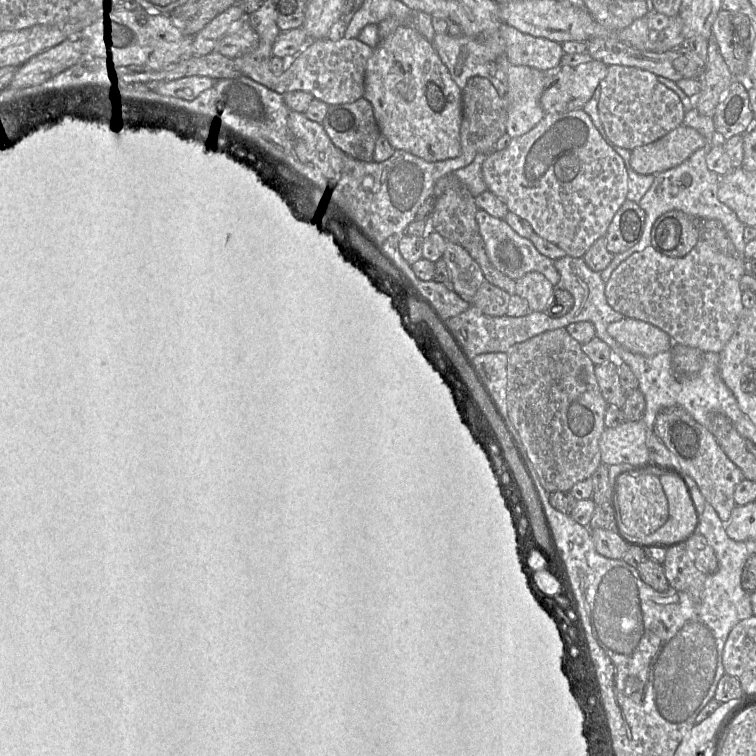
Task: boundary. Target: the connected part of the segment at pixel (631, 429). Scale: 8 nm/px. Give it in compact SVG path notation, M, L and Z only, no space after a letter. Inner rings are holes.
M644 419L606 428L600 439L602 463L635 465L649 460L647 430L648 422Z

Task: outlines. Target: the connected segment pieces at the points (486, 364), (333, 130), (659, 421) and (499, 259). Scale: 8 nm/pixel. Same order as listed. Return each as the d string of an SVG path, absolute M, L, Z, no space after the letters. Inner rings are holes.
M507 352L482 353L471 362L481 382L506 422L511 422L507 404Z
M364 97L352 103L329 105L321 124L333 144L346 155L365 162L374 161L380 130L373 107Z
M682 407L661 410L655 417L652 429L677 458L681 473L693 478L706 502L714 508L721 521L726 524L736 507L735 489L745 478L741 470L724 453L713 434Z
M482 209L477 210L476 220L485 244L486 254L497 270L515 281L529 272L539 272L543 274L554 287L561 287L561 275L555 268L554 262L542 255L530 239L518 235L504 219L493 217Z

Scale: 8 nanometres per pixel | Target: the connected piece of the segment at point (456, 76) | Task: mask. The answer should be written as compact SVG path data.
M502 23L497 32L485 37L452 37L448 33L437 33L432 40L432 46L461 90L471 77L479 76L491 81L493 76L489 74L486 64L495 62L500 55L505 55L512 65L528 66L542 72L560 67L564 55L560 43L522 33L506 23Z

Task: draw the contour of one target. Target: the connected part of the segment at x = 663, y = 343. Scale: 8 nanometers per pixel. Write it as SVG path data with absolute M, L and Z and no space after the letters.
M629 317L611 323L608 332L625 349L644 356L671 350L674 344L672 337L661 328Z

